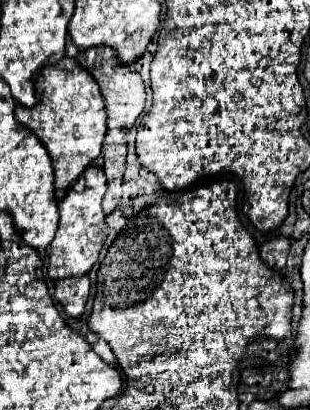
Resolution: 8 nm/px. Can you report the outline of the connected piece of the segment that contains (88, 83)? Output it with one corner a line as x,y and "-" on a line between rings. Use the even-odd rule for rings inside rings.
72,57
48,69
44,79
36,85
36,105
16,107
16,119
30,127
52,157
55,189
67,189
80,173
100,155
106,135
106,105
94,77

